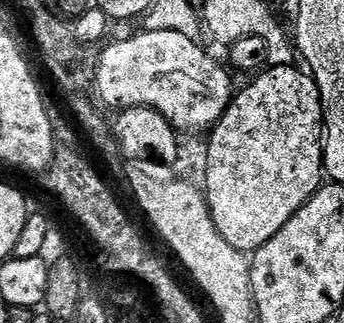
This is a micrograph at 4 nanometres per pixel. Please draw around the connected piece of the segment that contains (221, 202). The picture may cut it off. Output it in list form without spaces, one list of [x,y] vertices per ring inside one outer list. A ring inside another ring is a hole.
[[[277,66],[274,70],[268,70],[258,73],[253,79],[258,78],[246,90],[236,91],[233,101],[225,109],[224,116],[218,120],[216,126],[212,127],[207,138],[209,146],[207,148],[207,174],[203,183],[204,197],[219,236],[223,236],[223,240],[227,240],[232,248],[244,252],[256,252],[260,246],[267,244],[267,240],[271,240],[271,236],[275,236],[275,232],[279,232],[279,228],[283,228],[283,224],[287,224],[287,220],[291,220],[291,216],[295,216],[295,212],[299,212],[299,208],[303,208],[307,200],[311,200],[313,193],[323,185],[322,87],[317,86],[316,80],[318,79],[312,73],[311,75],[304,74],[303,71],[296,70],[293,66]]]

